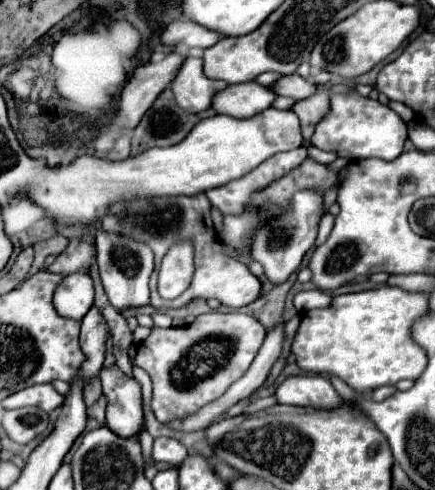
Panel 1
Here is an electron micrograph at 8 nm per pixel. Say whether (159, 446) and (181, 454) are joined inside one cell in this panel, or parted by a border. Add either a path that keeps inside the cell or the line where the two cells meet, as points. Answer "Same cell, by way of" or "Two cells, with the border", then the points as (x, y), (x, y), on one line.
Same cell, by way of (175, 454)

